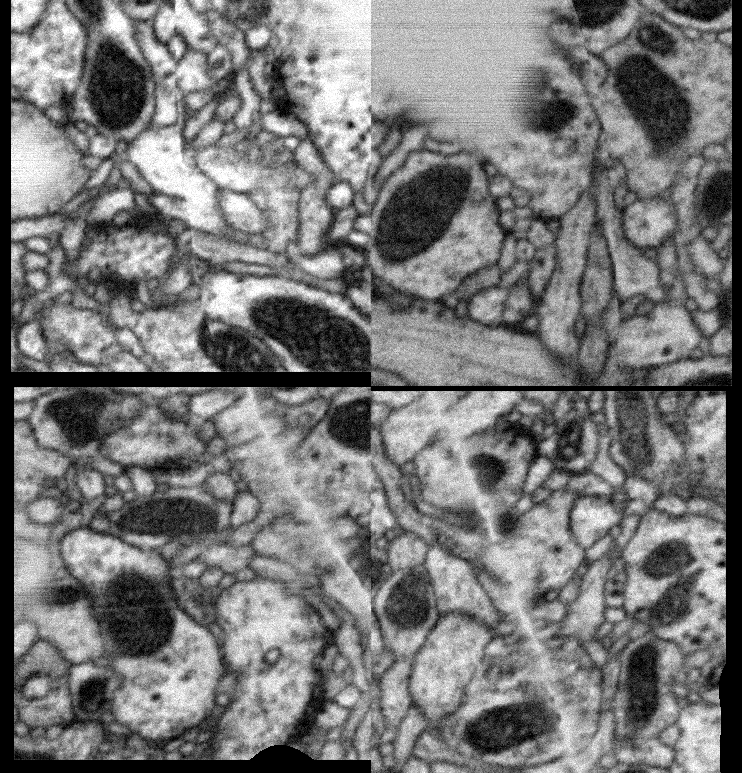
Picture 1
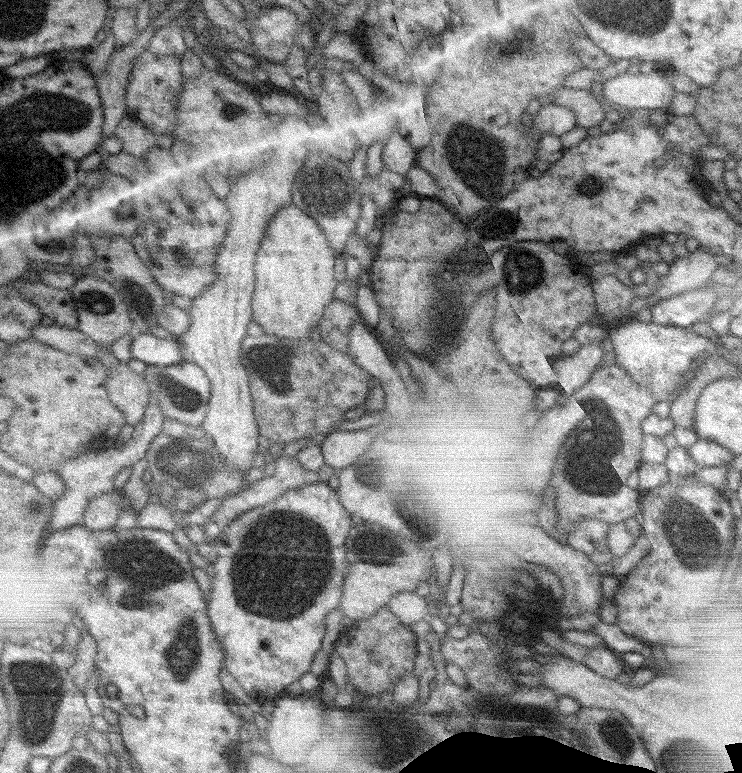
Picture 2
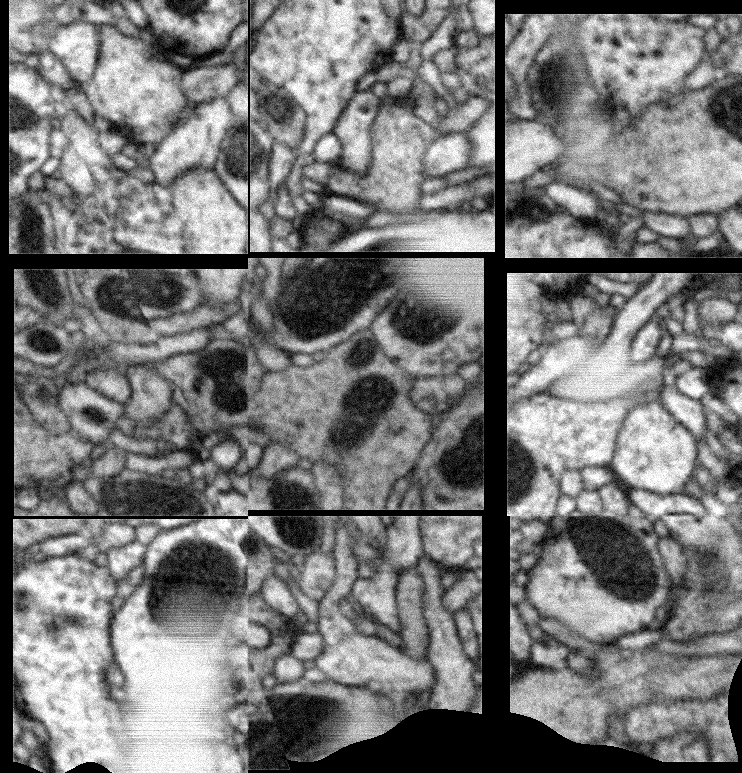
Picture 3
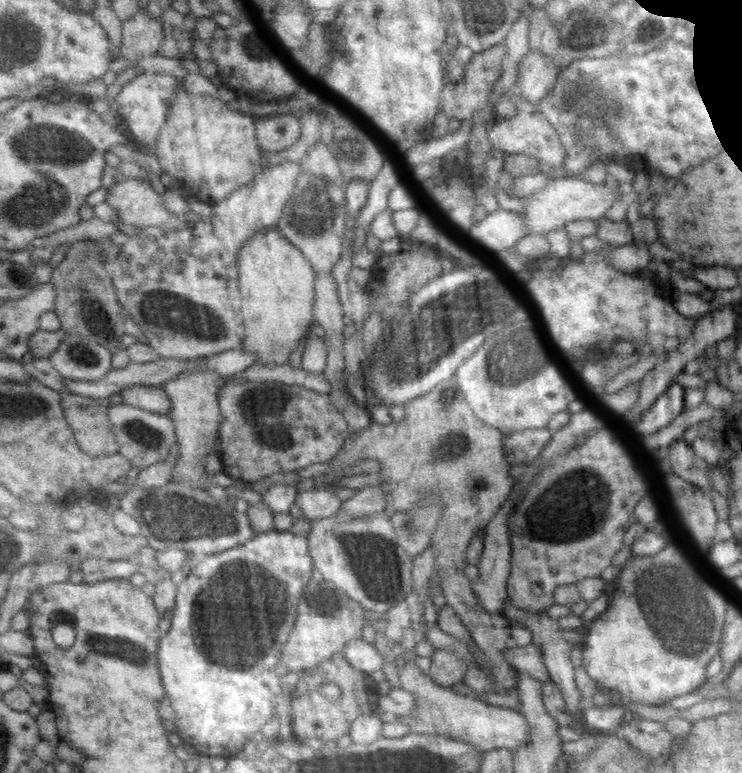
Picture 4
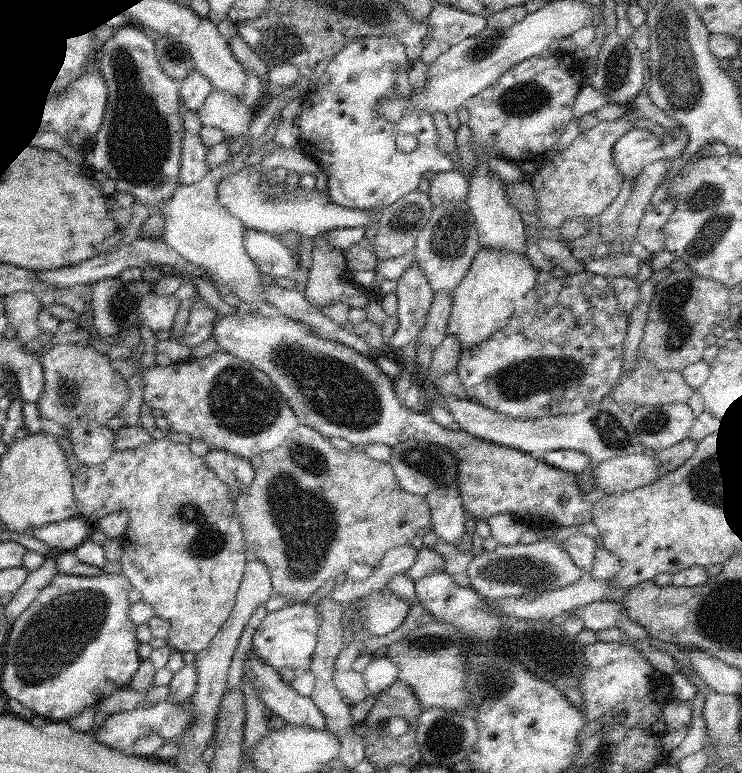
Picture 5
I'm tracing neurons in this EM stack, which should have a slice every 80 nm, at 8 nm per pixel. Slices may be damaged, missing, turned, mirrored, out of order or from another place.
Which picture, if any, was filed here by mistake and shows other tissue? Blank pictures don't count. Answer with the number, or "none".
none

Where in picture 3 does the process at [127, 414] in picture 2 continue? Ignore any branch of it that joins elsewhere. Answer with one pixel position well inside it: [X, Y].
[44, 407]

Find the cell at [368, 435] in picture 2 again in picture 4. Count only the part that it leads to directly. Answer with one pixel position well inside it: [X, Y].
[319, 504]

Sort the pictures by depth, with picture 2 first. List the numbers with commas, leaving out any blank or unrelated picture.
2, 4, 3, 1, 5

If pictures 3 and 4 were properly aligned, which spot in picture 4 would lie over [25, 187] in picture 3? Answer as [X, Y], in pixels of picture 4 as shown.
[74, 219]

